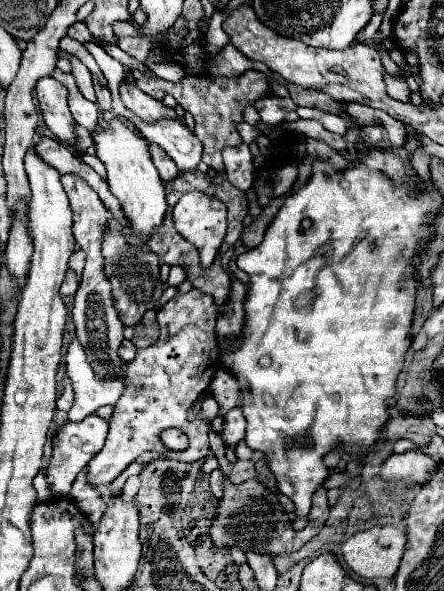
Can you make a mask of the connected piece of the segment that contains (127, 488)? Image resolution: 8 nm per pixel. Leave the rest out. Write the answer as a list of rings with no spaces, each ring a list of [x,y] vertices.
[[[131,476],[126,481],[121,498],[124,502],[128,503],[135,500],[135,497],[137,495],[137,490],[139,490],[141,485],[141,479],[139,476]]]

